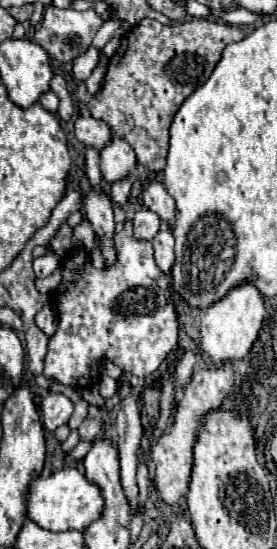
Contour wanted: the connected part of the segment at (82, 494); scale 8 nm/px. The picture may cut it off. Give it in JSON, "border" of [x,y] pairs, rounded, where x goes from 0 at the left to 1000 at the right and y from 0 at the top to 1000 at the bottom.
{"border":[[[231,851],[166,872],[130,869],[108,880],[94,902],[101,945],[152,956],[152,964],[181,967],[253,967],[253,964],[303,967],[339,945],[361,942],[368,920],[375,913],[361,905],[361,891],[332,883],[274,851]]]}

